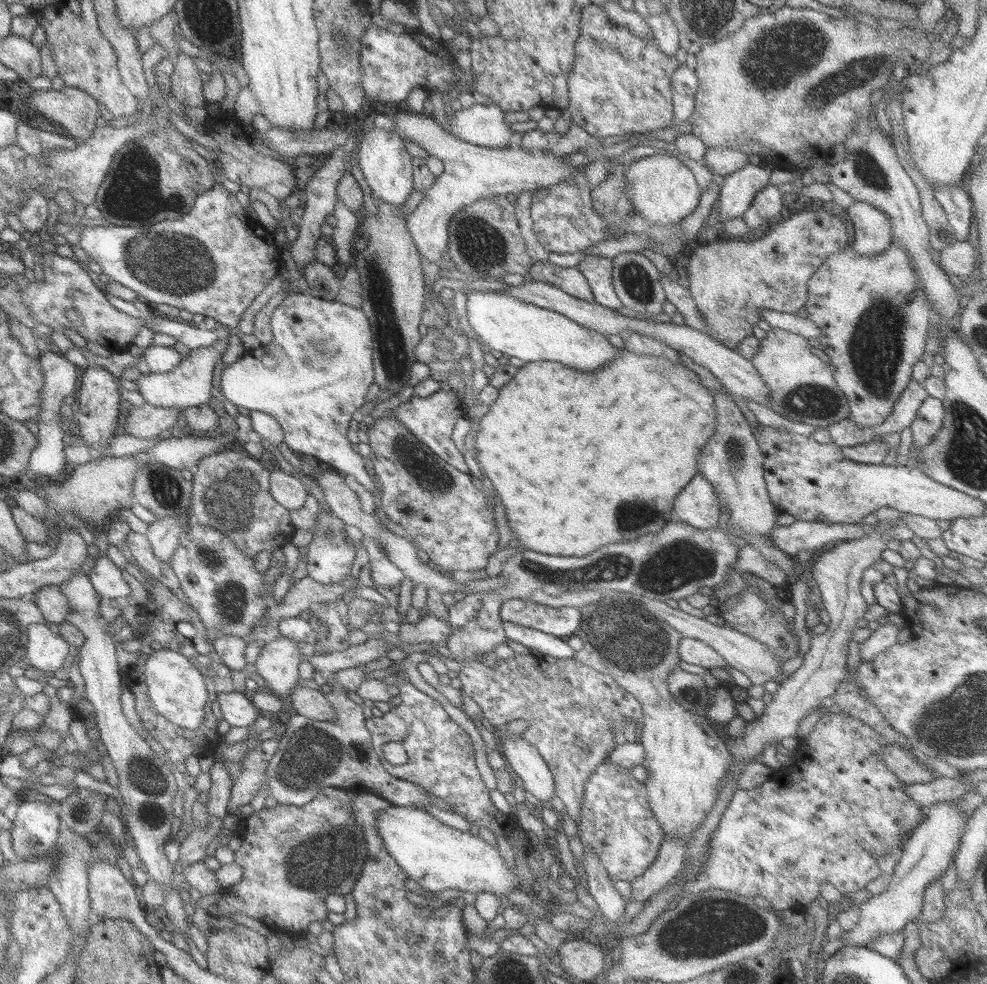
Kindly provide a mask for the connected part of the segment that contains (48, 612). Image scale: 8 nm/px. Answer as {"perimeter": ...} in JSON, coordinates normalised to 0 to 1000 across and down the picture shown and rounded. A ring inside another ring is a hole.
{"perimeter":[[[60,593],[44,596],[41,601],[31,604],[31,609],[43,620],[45,634],[53,637],[65,632],[69,624],[73,622],[71,611],[63,603]]]}

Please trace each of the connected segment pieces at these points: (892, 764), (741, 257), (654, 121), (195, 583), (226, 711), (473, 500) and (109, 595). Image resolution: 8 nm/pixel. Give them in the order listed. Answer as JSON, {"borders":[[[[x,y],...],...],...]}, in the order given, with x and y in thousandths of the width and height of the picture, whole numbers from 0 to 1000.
{"borders":[[[[900,757],[891,764],[891,772],[898,782],[915,797],[940,797],[948,791],[948,785],[940,778],[932,777],[924,765]]],[[[815,212],[809,216],[802,216],[802,220],[794,222],[792,225],[788,225],[788,228],[782,229],[780,234],[776,234],[773,240],[770,242],[754,242],[754,243],[723,243],[716,246],[708,247],[703,249],[703,254],[699,261],[699,266],[697,266],[697,283],[699,284],[699,293],[698,297],[703,303],[705,312],[709,317],[709,320],[712,321],[712,326],[715,329],[715,333],[720,335],[719,341],[728,347],[733,352],[740,356],[745,356],[748,353],[748,350],[758,341],[763,340],[763,330],[769,325],[769,320],[771,316],[787,316],[794,317],[798,319],[809,319],[810,315],[815,312],[815,309],[818,305],[818,296],[819,296],[819,285],[823,282],[823,278],[831,271],[835,264],[839,260],[853,255],[859,249],[859,236],[855,227],[849,222],[845,222],[843,215],[835,215],[833,212]]],[[[602,2],[588,9],[587,20],[588,38],[582,44],[582,65],[574,78],[575,108],[570,112],[574,122],[608,142],[645,134],[652,137],[668,130],[678,132],[683,122],[680,78],[687,69],[685,57],[674,56],[663,44],[622,24]]],[[[195,533],[183,546],[182,555],[171,570],[181,587],[181,598],[201,623],[213,652],[217,652],[221,645],[247,647],[253,643],[253,639],[270,623],[275,613],[271,602],[276,603],[280,593],[280,589],[274,592],[270,583],[259,578],[259,566],[248,565],[234,550],[213,535]]],[[[227,703],[220,707],[221,715],[226,726],[226,731],[233,738],[249,740],[257,736],[259,730],[263,727],[262,722],[253,711],[252,705],[237,703]]],[[[389,423],[383,426],[377,434],[372,435],[372,446],[377,457],[378,465],[377,472],[381,482],[383,496],[387,498],[387,505],[385,506],[385,520],[386,524],[390,525],[398,536],[407,535],[409,537],[409,545],[416,549],[416,551],[424,557],[428,558],[434,564],[434,572],[440,577],[444,578],[446,582],[457,584],[462,579],[470,579],[472,581],[491,578],[494,573],[494,566],[505,560],[505,538],[501,529],[498,517],[494,515],[494,509],[490,501],[486,499],[478,491],[478,484],[475,482],[462,478],[456,474],[452,468],[441,462],[433,453],[430,453],[417,439],[413,438],[400,423]]],[[[102,562],[92,578],[88,578],[95,600],[103,608],[110,610],[131,609],[133,599],[124,586],[122,577]]]]}

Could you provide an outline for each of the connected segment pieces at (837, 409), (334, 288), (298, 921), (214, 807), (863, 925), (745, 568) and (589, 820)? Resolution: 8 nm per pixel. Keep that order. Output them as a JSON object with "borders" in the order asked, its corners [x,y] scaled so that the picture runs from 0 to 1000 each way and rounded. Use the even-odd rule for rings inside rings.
{"borders":[[[[782,333],[776,337],[776,343],[770,347],[769,356],[761,367],[780,395],[778,415],[794,426],[837,436],[859,425],[857,401],[847,391],[842,373],[823,360],[817,343],[790,333]]],[[[319,265],[309,271],[308,283],[314,292],[315,301],[331,307],[341,307],[344,285],[334,274],[334,271]]],[[[330,800],[308,819],[282,817],[280,821],[268,821],[245,832],[242,849],[246,858],[238,867],[238,876],[245,880],[244,894],[228,902],[227,913],[222,919],[223,925],[232,928],[245,927],[253,933],[263,935],[270,940],[293,946],[300,952],[311,947],[314,937],[327,938],[332,929],[329,914],[336,909],[351,910],[365,891],[367,880],[371,876],[371,855],[368,842],[361,836],[358,827],[359,806],[348,802]]],[[[228,773],[217,774],[212,786],[215,791],[215,800],[208,806],[211,812],[207,817],[213,830],[227,832],[231,828],[230,819],[235,808],[237,794],[229,786]]],[[[970,813],[946,817],[940,829],[925,842],[920,854],[914,858],[914,871],[907,878],[906,887],[899,904],[883,910],[879,915],[871,916],[871,935],[863,945],[855,946],[853,962],[879,962],[888,950],[897,950],[914,946],[920,937],[929,937],[935,923],[938,902],[945,894],[954,892],[956,885],[963,881],[973,860],[981,828],[970,821]]],[[[760,553],[754,554],[748,560],[748,566],[743,575],[744,583],[751,583],[752,585],[752,582],[758,582],[789,598],[798,589],[798,585],[792,579],[777,571],[773,566]]],[[[615,770],[612,775],[596,791],[593,798],[589,820],[589,833],[586,837],[586,850],[592,861],[600,861],[600,866],[606,869],[610,881],[621,895],[639,896],[649,890],[663,876],[675,850],[665,836],[656,815],[656,804],[650,795],[644,794],[636,782],[628,782],[618,775]]]]}

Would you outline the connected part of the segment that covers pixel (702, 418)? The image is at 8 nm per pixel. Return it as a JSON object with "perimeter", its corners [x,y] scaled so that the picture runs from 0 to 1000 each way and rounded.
{"perimeter":[[[625,354],[625,360],[620,367],[616,367],[614,371],[610,371],[608,375],[602,375],[602,377],[586,377],[586,375],[580,375],[573,373],[573,371],[569,371],[567,369],[560,369],[557,367],[551,368],[543,368],[543,369],[531,369],[524,377],[523,381],[511,392],[506,394],[506,401],[504,402],[504,407],[495,414],[495,417],[488,423],[488,428],[486,429],[486,436],[483,439],[483,443],[481,444],[482,450],[482,463],[484,463],[484,470],[486,470],[486,474],[488,474],[488,478],[490,478],[490,482],[498,488],[498,492],[501,492],[501,498],[505,500],[505,504],[507,504],[507,508],[509,508],[509,512],[511,512],[511,516],[513,516],[513,526],[515,533],[518,537],[519,542],[523,543],[523,547],[525,547],[525,552],[529,554],[529,556],[533,556],[534,559],[538,561],[545,561],[546,563],[551,563],[553,565],[575,565],[575,566],[590,566],[595,565],[596,563],[601,563],[604,559],[615,555],[616,553],[625,553],[626,551],[635,551],[636,549],[642,549],[648,545],[652,545],[656,543],[661,543],[667,541],[676,530],[682,528],[682,514],[681,510],[687,502],[689,502],[689,498],[695,496],[697,494],[697,490],[703,486],[703,482],[706,480],[706,465],[709,461],[709,458],[713,453],[715,453],[715,449],[719,445],[721,445],[721,441],[723,441],[723,436],[725,434],[725,415],[723,409],[723,401],[721,401],[721,397],[717,396],[715,393],[709,389],[709,384],[703,377],[699,376],[699,374],[692,371],[692,369],[681,369],[681,367],[677,367],[673,363],[665,363],[665,362],[648,362],[637,358],[633,354]]]}

